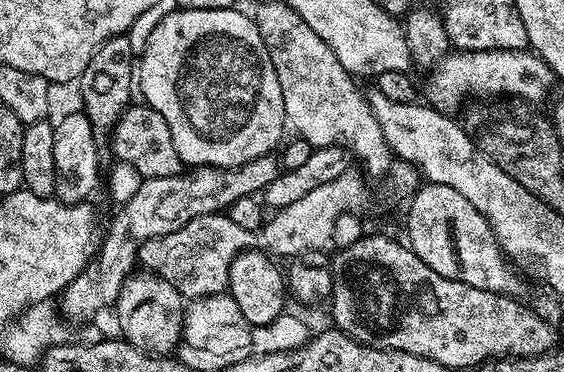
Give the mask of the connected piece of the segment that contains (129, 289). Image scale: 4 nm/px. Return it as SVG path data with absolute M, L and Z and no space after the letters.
M149 270L127 276L122 285L116 311L121 339L136 346L147 356L170 356L182 338L182 314L184 298L167 280Z

